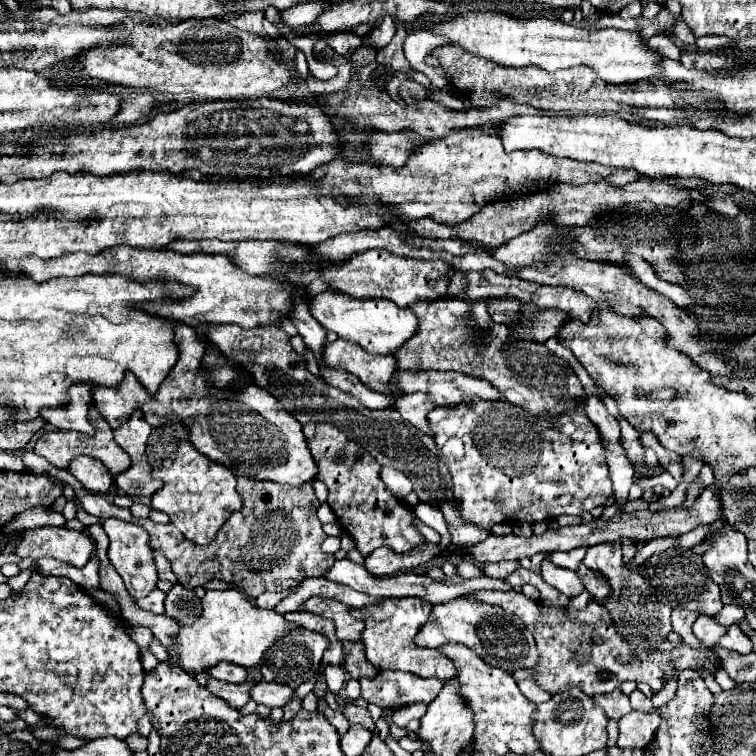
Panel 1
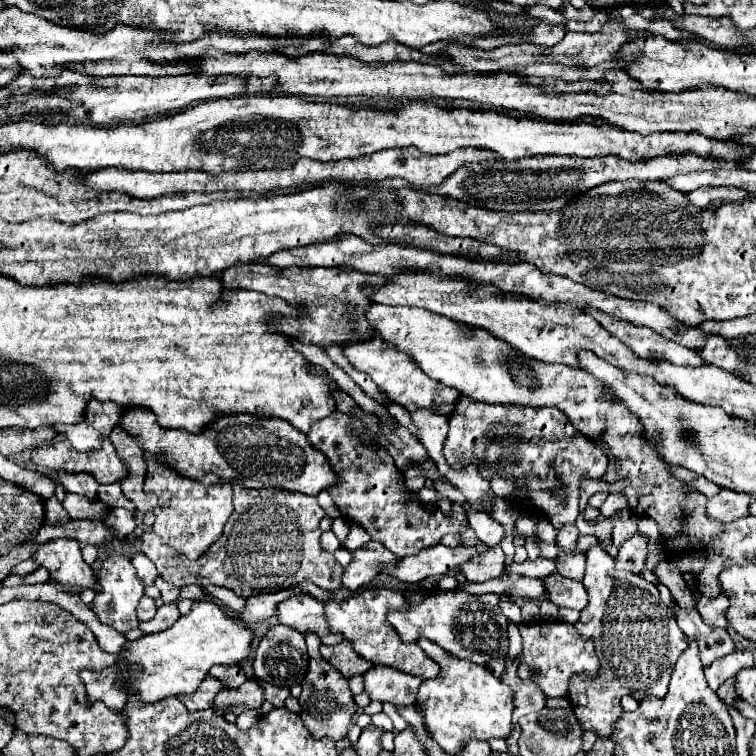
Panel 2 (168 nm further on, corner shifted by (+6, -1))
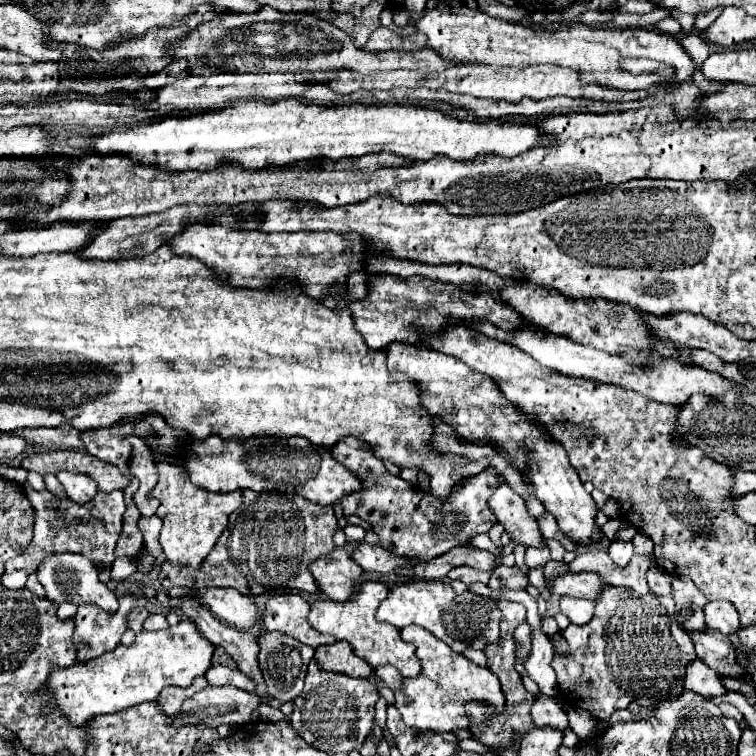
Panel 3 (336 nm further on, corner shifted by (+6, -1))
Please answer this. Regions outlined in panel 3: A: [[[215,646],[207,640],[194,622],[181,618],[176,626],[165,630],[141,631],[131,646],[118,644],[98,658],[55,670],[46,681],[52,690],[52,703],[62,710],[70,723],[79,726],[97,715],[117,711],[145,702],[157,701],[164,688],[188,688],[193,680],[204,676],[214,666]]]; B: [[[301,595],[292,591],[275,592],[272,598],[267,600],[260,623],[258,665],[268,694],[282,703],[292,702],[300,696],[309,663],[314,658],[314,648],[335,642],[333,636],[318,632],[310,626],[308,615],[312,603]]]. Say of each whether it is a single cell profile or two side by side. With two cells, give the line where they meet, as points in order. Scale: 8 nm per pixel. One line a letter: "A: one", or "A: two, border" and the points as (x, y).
A: one
B: two, border (260, 635), (268, 630), (280, 630), (313, 649)

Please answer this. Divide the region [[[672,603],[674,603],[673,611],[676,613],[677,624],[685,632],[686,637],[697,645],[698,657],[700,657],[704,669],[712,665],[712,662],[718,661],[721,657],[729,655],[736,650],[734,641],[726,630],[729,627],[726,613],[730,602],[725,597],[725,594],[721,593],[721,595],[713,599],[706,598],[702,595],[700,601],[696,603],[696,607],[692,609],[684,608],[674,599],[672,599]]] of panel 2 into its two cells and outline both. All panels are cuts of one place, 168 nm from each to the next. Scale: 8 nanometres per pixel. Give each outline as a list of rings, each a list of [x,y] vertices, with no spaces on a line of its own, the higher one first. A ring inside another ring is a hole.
[[[723,593],[713,599],[706,598],[702,595],[700,601],[696,603],[703,622],[718,629],[726,629],[729,627],[729,622],[726,618],[729,606],[729,599]]]
[[[674,599],[672,603],[674,603],[673,611],[676,613],[677,624],[685,632],[686,637],[697,645],[698,657],[704,669],[736,650],[727,630],[705,624],[698,607],[684,608]]]

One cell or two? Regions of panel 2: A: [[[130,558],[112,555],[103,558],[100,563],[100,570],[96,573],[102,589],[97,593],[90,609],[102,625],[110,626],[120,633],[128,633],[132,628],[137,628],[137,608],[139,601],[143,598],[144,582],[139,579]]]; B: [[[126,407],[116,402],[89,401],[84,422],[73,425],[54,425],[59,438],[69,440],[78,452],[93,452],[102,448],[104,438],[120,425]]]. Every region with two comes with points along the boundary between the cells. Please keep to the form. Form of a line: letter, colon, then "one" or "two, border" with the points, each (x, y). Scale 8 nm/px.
A: one
B: one

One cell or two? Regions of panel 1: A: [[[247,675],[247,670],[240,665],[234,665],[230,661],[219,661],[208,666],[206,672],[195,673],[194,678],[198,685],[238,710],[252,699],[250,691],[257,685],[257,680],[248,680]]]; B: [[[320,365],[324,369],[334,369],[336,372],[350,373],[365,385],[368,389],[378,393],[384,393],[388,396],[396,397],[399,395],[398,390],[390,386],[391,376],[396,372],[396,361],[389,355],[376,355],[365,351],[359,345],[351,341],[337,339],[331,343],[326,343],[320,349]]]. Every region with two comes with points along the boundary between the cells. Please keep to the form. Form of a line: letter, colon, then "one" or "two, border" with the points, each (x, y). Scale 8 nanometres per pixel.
A: two, border (206, 672), (215, 679), (227, 682), (241, 683), (245, 679), (247, 680)
B: one

